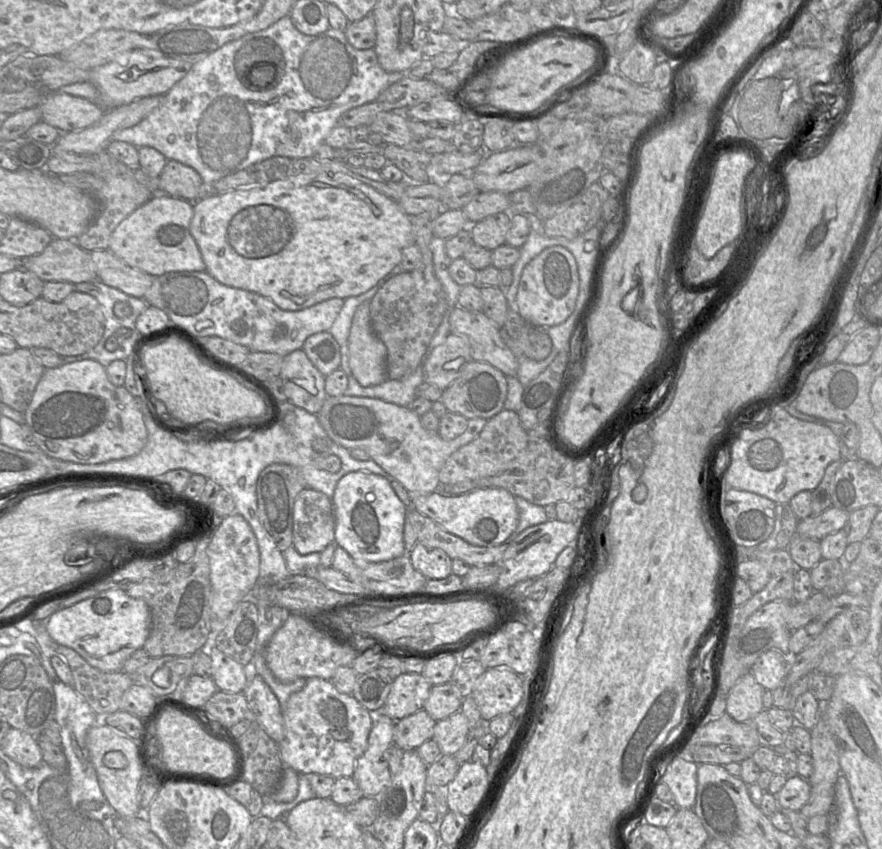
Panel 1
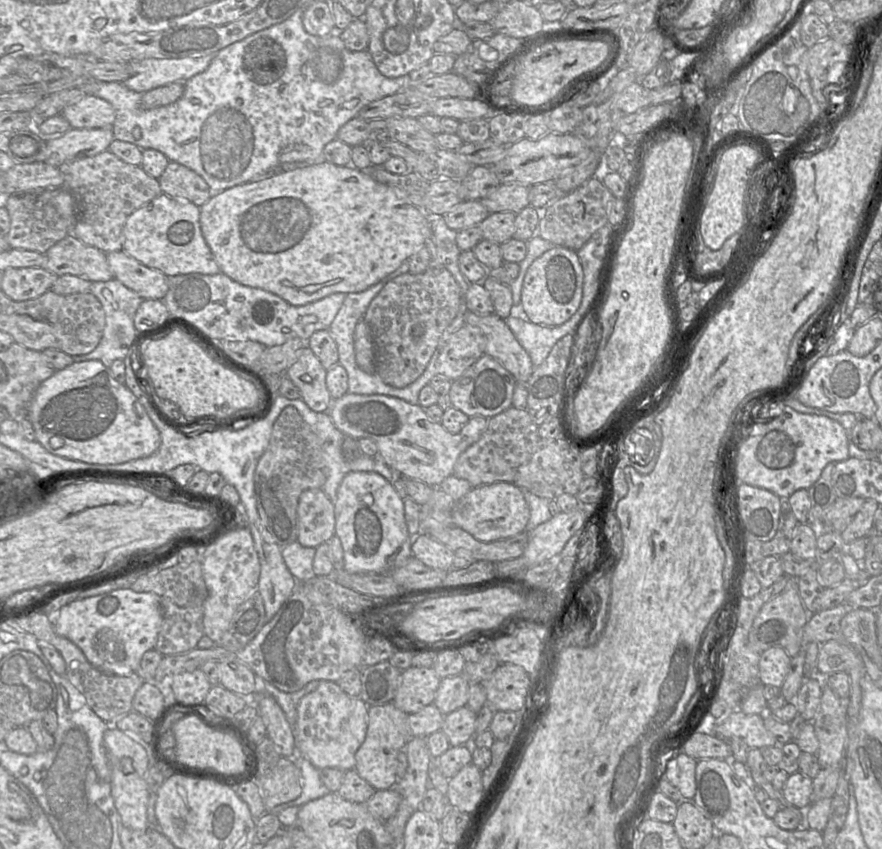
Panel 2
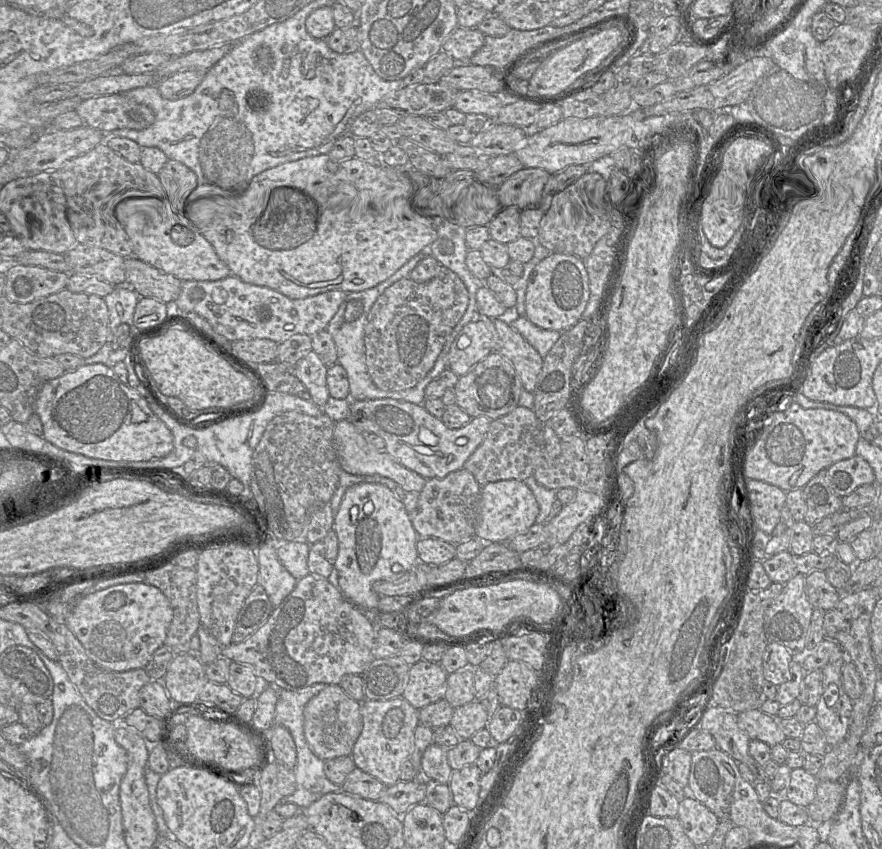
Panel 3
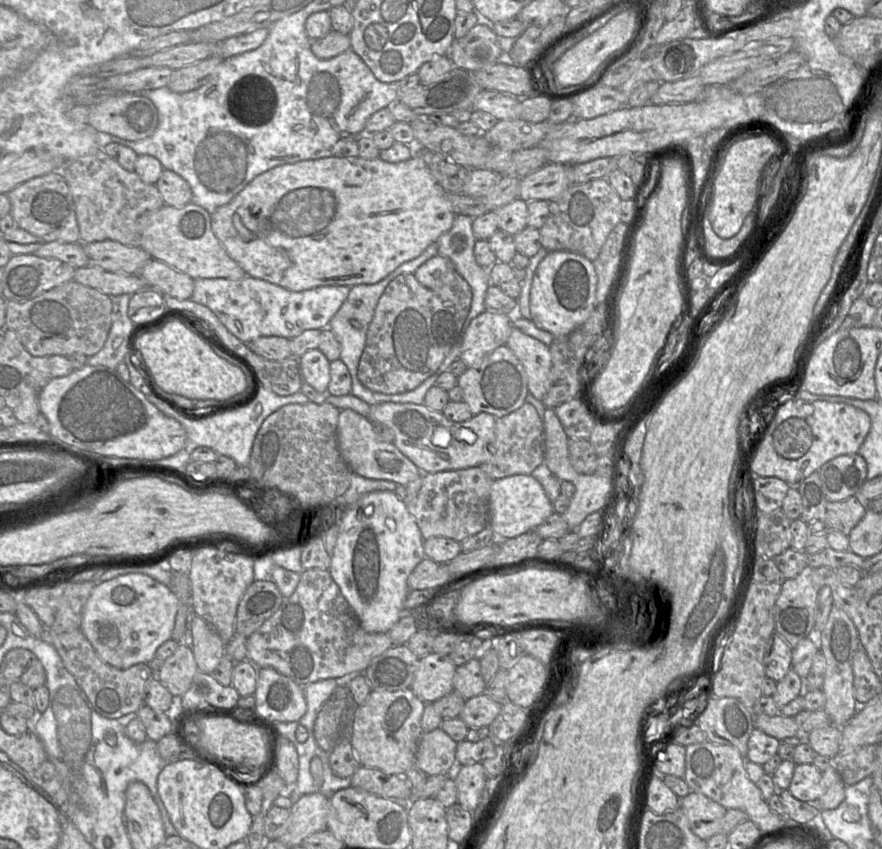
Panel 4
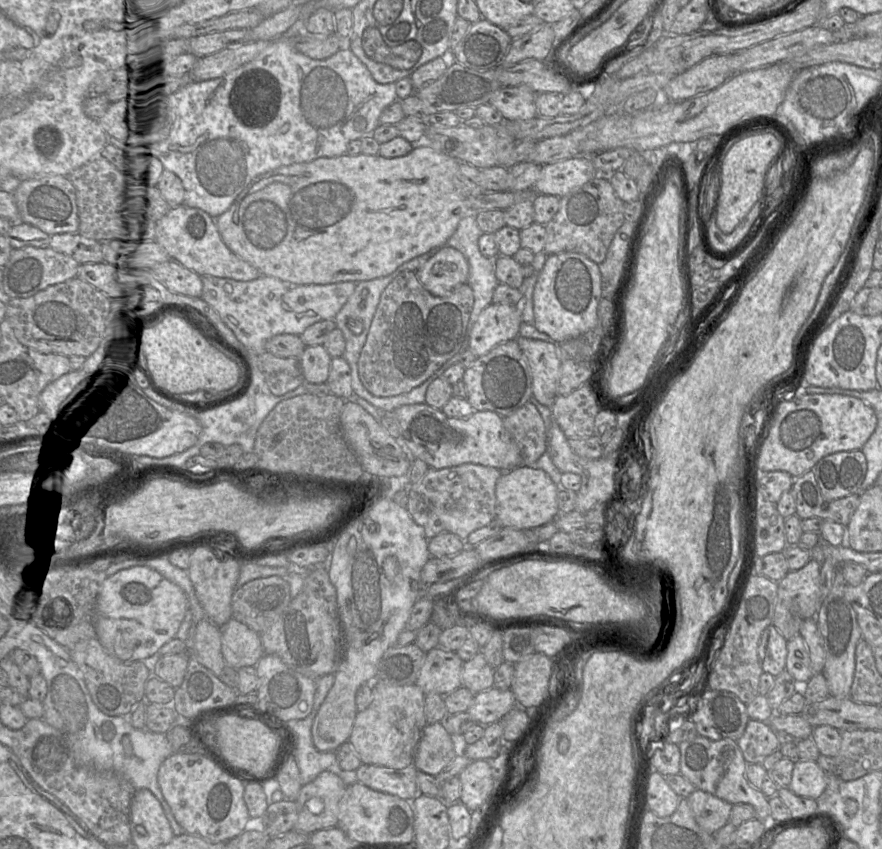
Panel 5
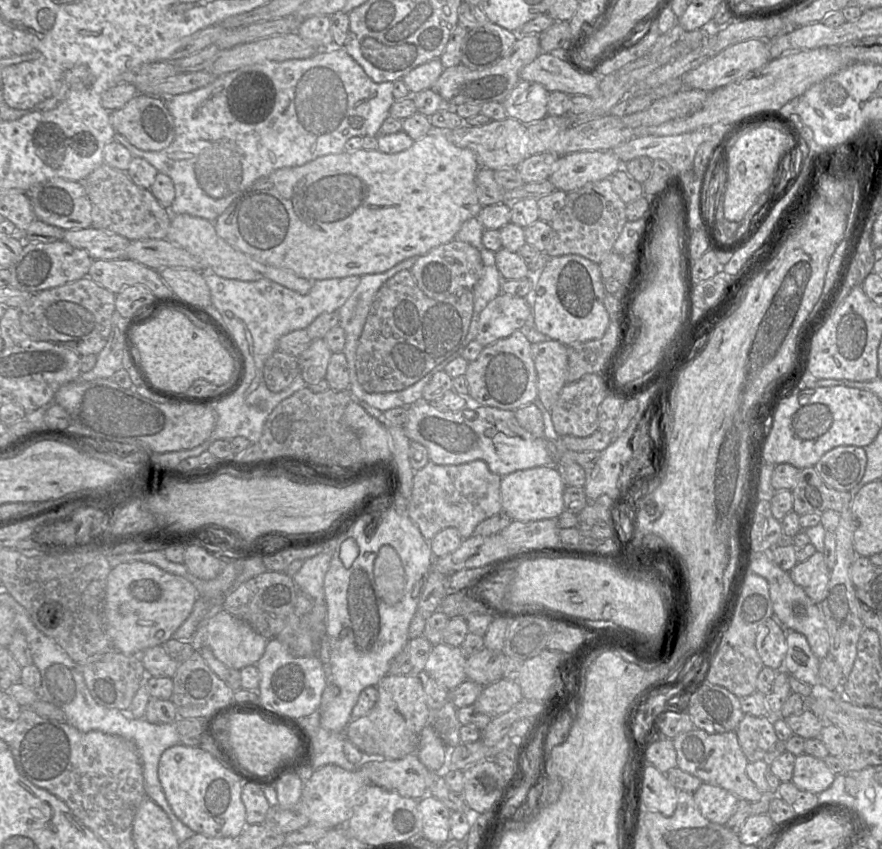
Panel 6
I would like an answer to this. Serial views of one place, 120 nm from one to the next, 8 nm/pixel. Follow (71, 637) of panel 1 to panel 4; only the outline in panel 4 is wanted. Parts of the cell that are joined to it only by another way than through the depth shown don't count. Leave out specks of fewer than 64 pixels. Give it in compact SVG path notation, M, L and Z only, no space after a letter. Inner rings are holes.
M128 573L93 587L83 609L80 629L104 662L127 669L137 663L148 663L156 650L172 639L178 609L179 599L168 586L143 573Z

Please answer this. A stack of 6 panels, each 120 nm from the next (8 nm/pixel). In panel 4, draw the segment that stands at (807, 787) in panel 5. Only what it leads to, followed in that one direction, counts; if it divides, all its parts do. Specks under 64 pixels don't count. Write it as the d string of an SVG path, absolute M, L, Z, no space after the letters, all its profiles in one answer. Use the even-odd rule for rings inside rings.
M796 764L788 788L798 800L816 804L823 794L822 772L812 764Z

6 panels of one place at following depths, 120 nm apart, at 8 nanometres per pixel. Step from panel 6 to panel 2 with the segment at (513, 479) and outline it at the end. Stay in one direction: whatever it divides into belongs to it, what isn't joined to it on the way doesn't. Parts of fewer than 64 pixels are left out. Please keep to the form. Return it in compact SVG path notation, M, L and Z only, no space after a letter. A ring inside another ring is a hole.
M497 482L472 488L452 510L452 523L482 542L515 536L525 530L530 517L522 489L514 483Z

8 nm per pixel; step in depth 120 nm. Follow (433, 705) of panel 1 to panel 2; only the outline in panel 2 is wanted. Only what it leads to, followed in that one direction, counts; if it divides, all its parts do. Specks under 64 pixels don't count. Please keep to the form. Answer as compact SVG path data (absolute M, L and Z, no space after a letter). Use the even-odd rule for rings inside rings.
M461 674L445 677L437 689L433 704L444 715L467 705L469 682Z

